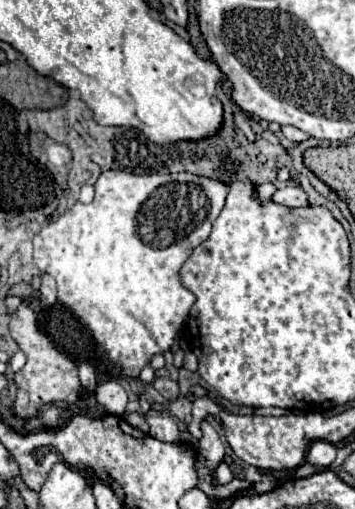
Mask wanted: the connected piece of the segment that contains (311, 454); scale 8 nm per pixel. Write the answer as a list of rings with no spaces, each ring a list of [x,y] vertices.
[[[315,441],[309,445],[305,463],[313,467],[329,467],[335,461],[335,445],[327,441]]]

